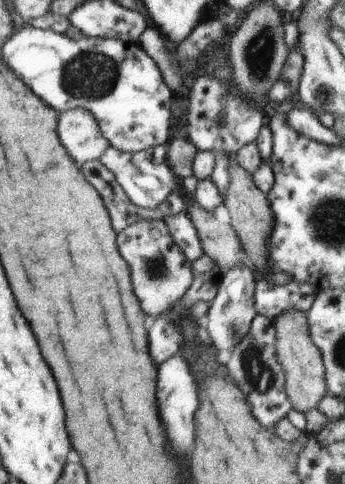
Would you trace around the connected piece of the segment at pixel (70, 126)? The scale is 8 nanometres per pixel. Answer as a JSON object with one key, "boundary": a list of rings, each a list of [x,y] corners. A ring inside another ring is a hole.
{"boundary":[[[82,107],[66,110],[60,114],[58,136],[66,152],[78,164],[98,160],[109,147],[109,142],[102,134],[92,112]]]}

